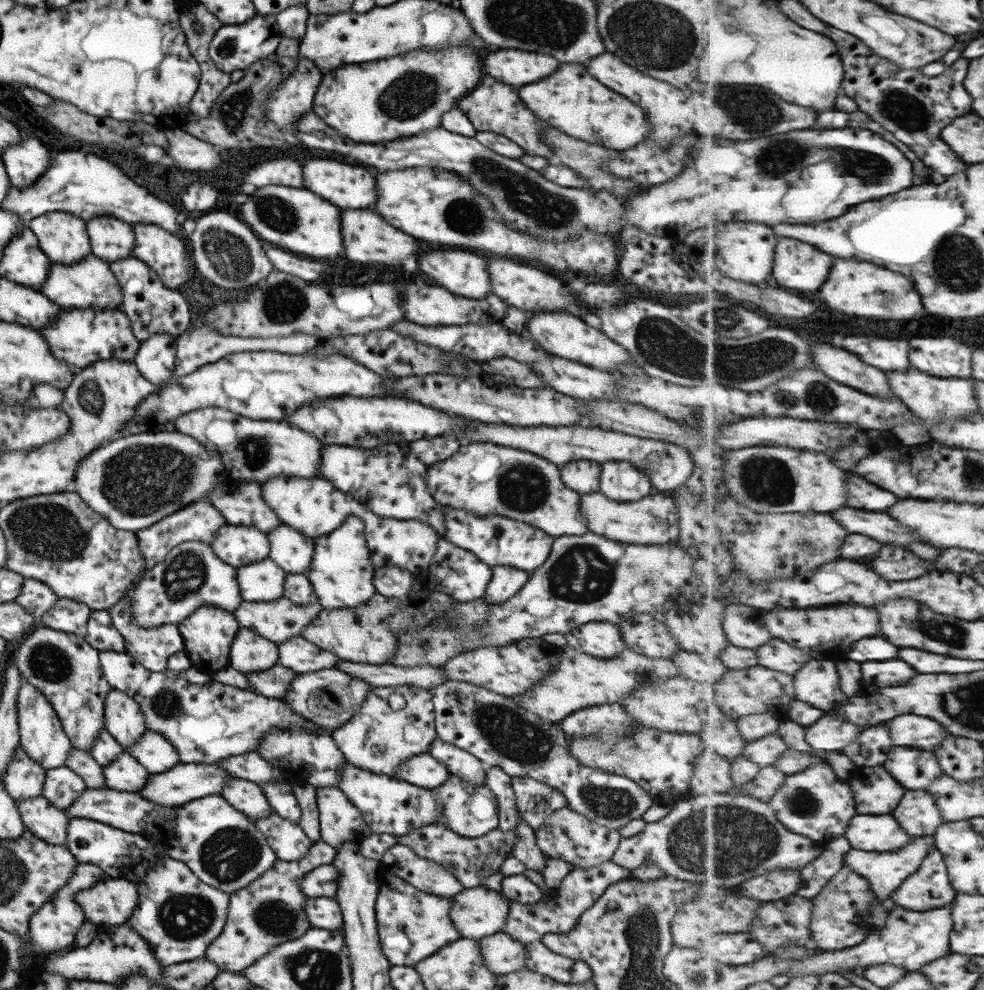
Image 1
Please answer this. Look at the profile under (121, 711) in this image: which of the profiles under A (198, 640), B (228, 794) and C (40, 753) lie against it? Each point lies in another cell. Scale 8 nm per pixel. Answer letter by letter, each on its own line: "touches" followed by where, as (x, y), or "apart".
A: apart
B: apart
C: apart

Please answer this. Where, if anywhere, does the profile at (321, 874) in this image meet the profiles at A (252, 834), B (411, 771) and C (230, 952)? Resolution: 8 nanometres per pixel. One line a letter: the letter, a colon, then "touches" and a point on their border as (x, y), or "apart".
A: apart
B: apart
C: touches (305, 874)

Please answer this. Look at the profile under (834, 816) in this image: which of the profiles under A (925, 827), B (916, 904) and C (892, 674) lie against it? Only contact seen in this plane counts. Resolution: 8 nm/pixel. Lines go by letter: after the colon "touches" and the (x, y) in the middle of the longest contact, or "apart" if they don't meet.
A: apart
B: apart
C: apart

